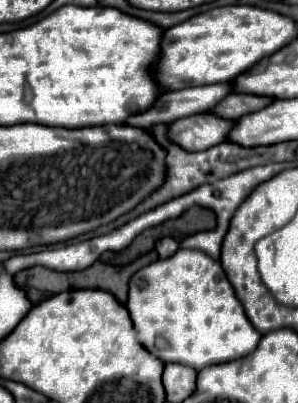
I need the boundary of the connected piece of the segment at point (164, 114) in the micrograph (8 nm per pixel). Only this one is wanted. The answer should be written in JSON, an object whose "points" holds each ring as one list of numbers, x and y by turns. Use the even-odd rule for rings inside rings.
{"points":[[208,84,208,86,192,86,178,92,160,94,160,100,144,112,144,116,132,116,132,120,124,120,124,124,134,124,134,128,148,130,154,124,170,124,178,118,192,116,196,112,208,112,214,108,224,96,232,92,230,84]]}

